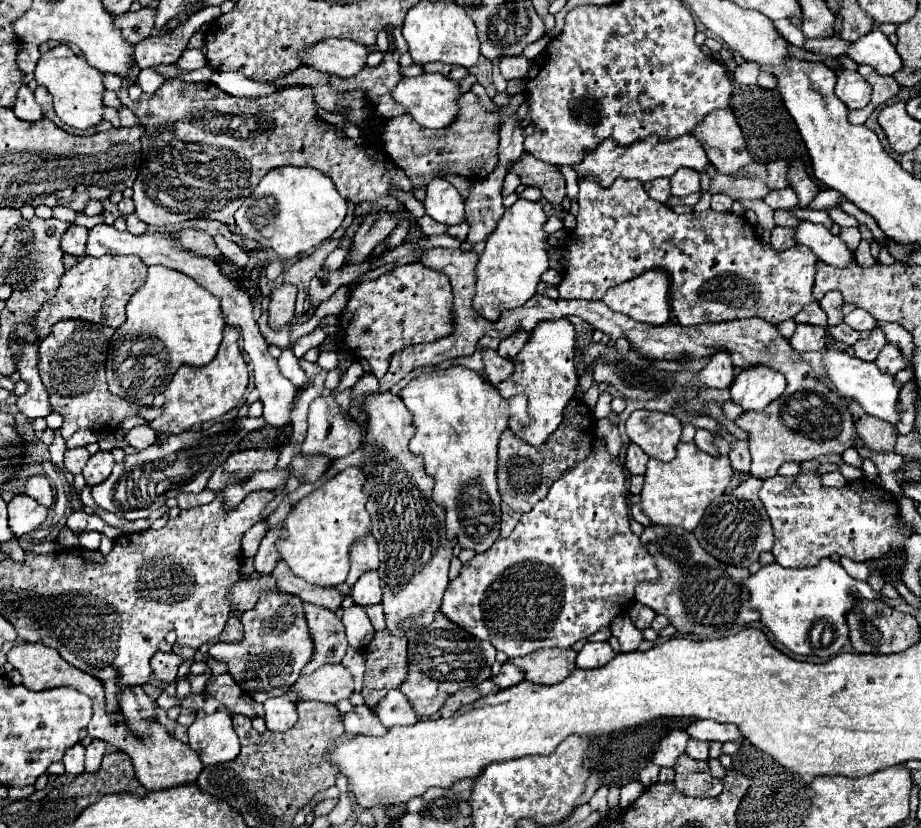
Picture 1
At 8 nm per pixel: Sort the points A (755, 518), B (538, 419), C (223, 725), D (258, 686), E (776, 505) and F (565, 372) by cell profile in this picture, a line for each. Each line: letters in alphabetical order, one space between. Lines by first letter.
A
B F
C
D
E

